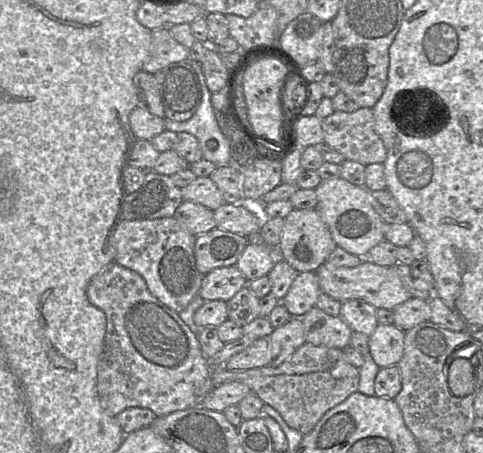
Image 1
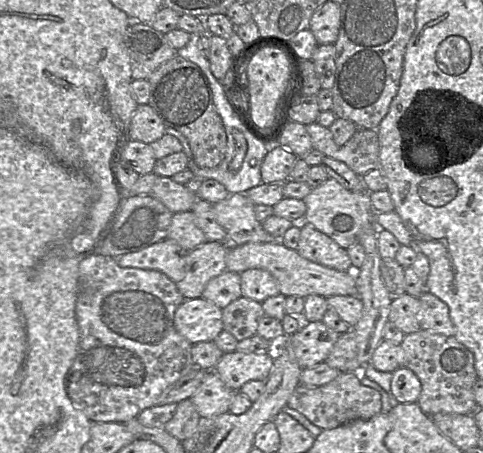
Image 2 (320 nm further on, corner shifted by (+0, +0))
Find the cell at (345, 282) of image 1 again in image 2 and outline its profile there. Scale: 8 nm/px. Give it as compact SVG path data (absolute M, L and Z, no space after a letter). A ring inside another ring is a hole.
M280 241L269 243L247 243L229 245L226 253L226 269L241 273L248 269L268 271L276 280L280 294L285 297L319 295L329 298L335 295L355 295L356 277L354 271L339 271L314 263L302 257L296 250L289 249Z

